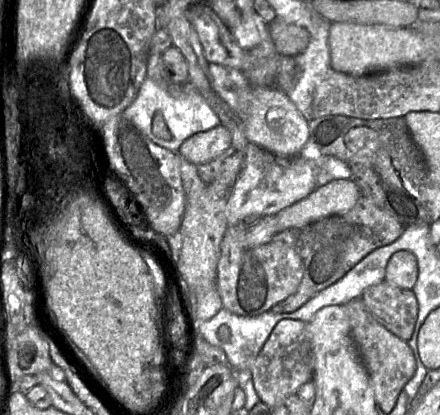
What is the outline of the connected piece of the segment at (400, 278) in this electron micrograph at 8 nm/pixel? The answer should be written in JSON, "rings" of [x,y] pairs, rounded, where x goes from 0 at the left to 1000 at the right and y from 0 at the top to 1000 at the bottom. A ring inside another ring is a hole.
{"rings":[[[930,605],[898,607],[877,643],[873,675],[914,696],[934,699],[950,670],[950,631]]]}

